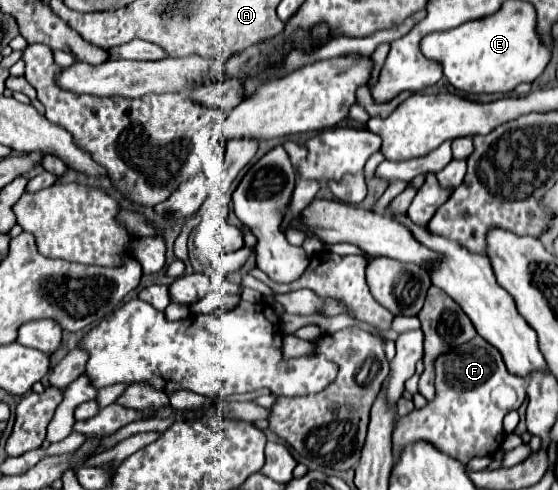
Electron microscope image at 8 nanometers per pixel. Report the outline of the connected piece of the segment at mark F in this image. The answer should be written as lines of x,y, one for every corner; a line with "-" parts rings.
476,335
472,341
436,359
436,399
424,409
412,411
408,417
398,417
392,443
404,447
426,441
466,465
472,457
492,455
500,449
506,437
502,417
508,411
518,409
524,397
526,381
510,375
500,351

